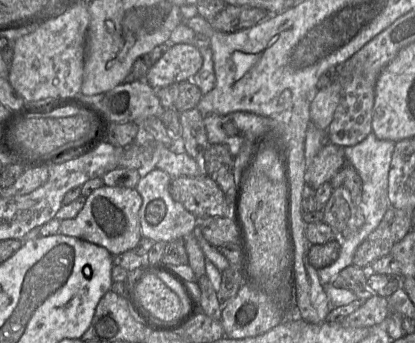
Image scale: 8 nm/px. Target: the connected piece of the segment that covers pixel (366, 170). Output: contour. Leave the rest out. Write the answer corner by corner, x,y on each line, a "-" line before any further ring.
372,132
360,143
343,147
346,162
355,168
362,181
360,205
365,217
365,222
358,232
344,241
353,240
360,232
366,231
369,233
372,229
375,229
381,222
386,211
391,207
388,201
387,188
394,147
395,142
378,139

